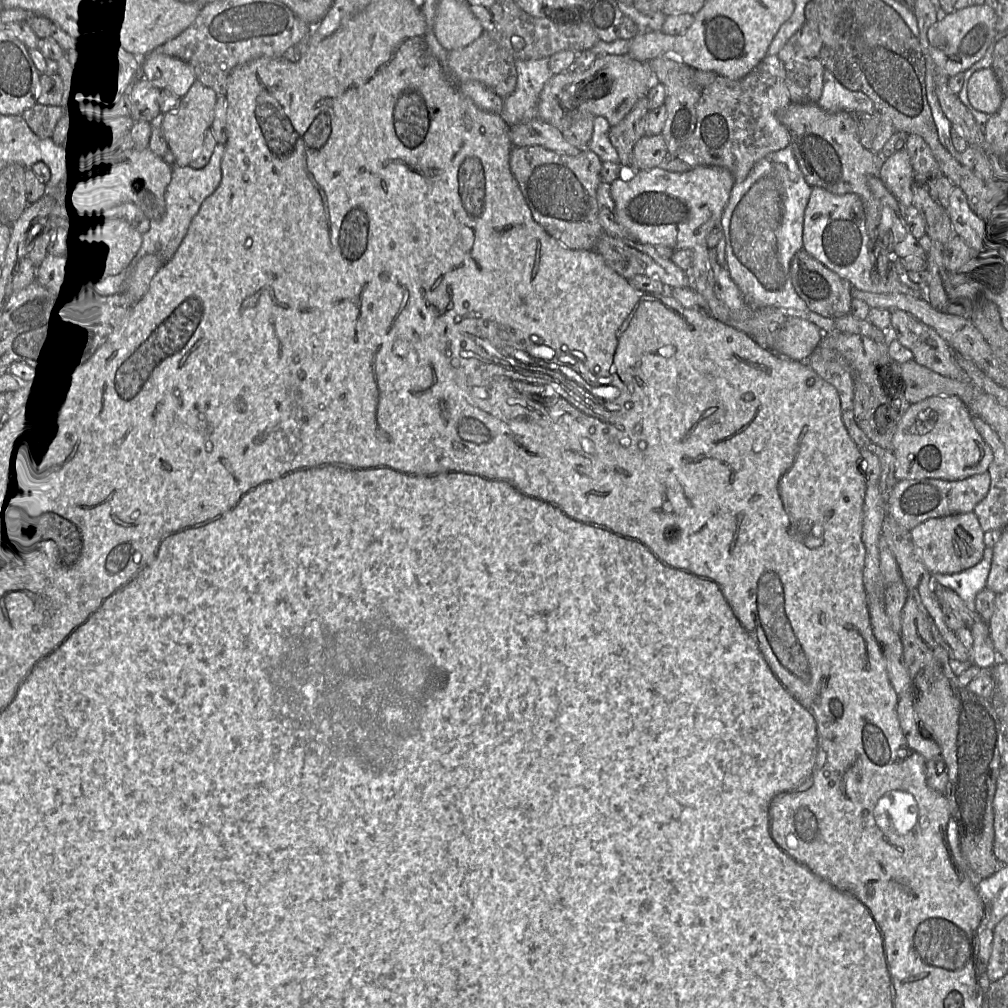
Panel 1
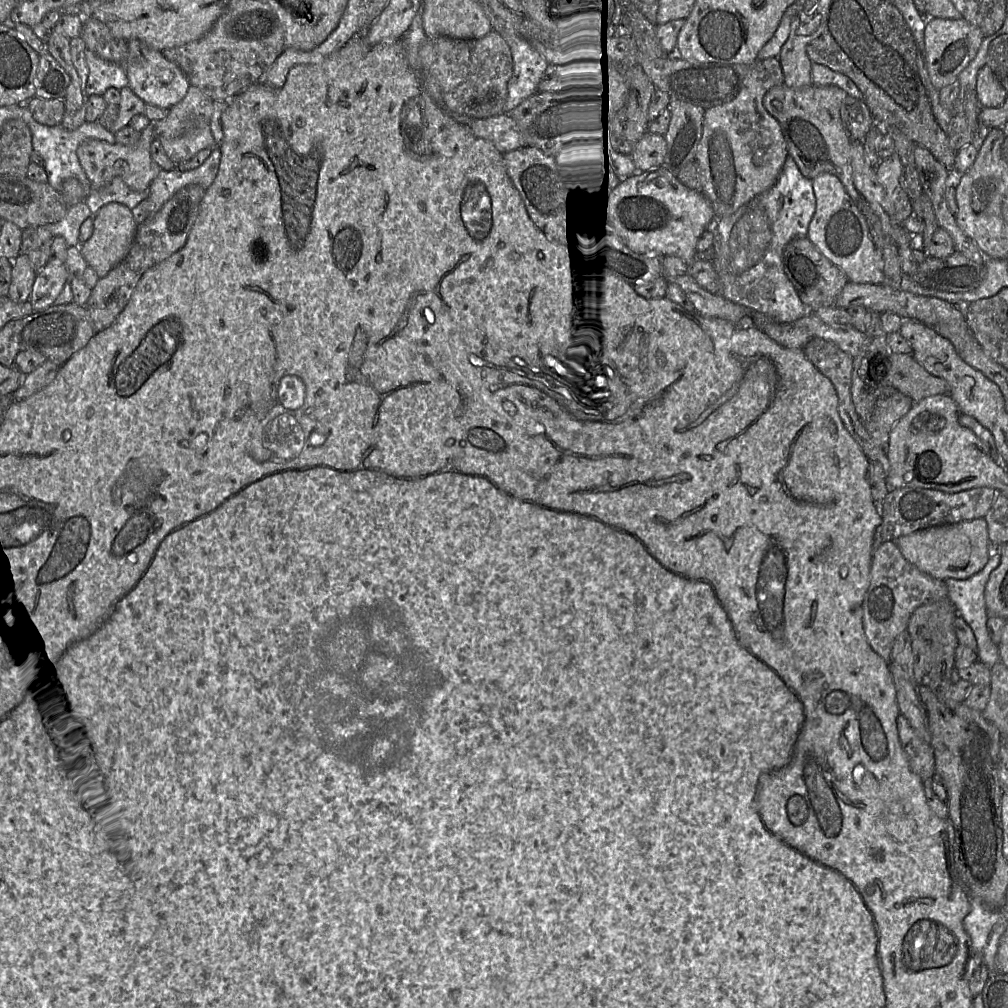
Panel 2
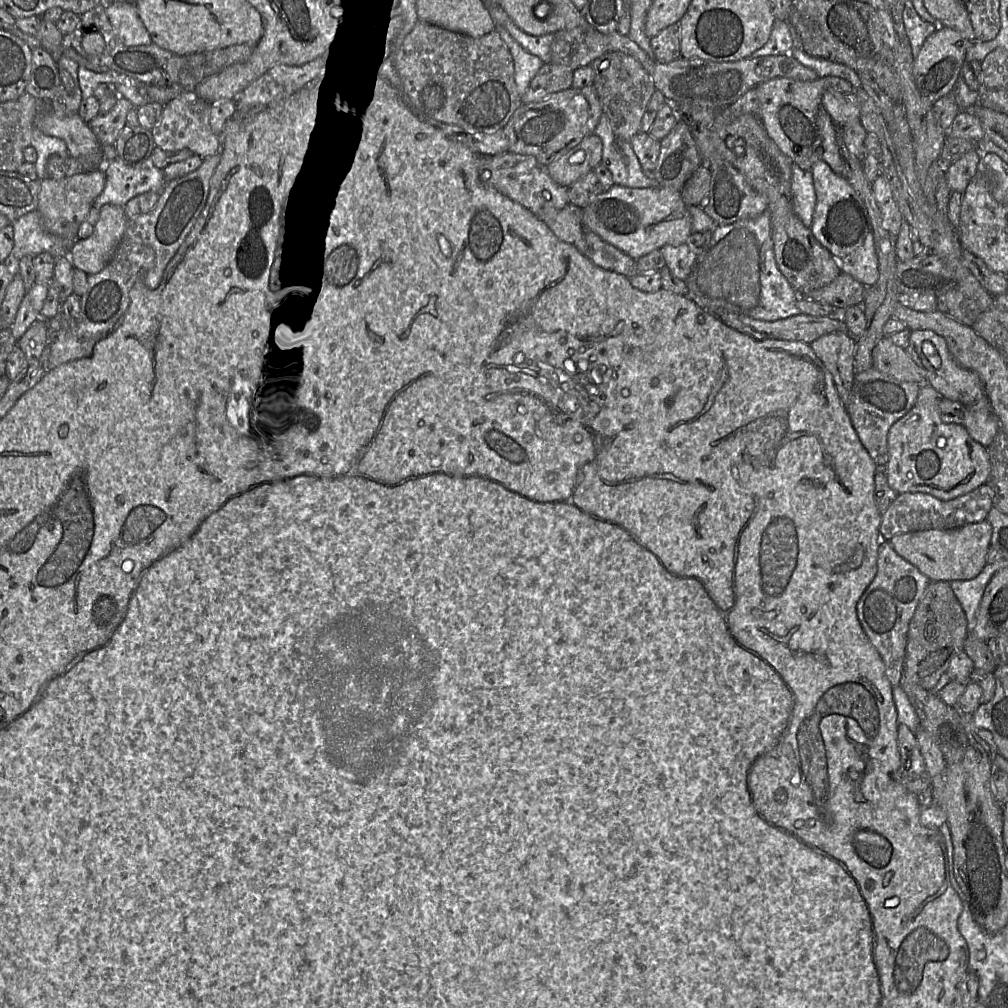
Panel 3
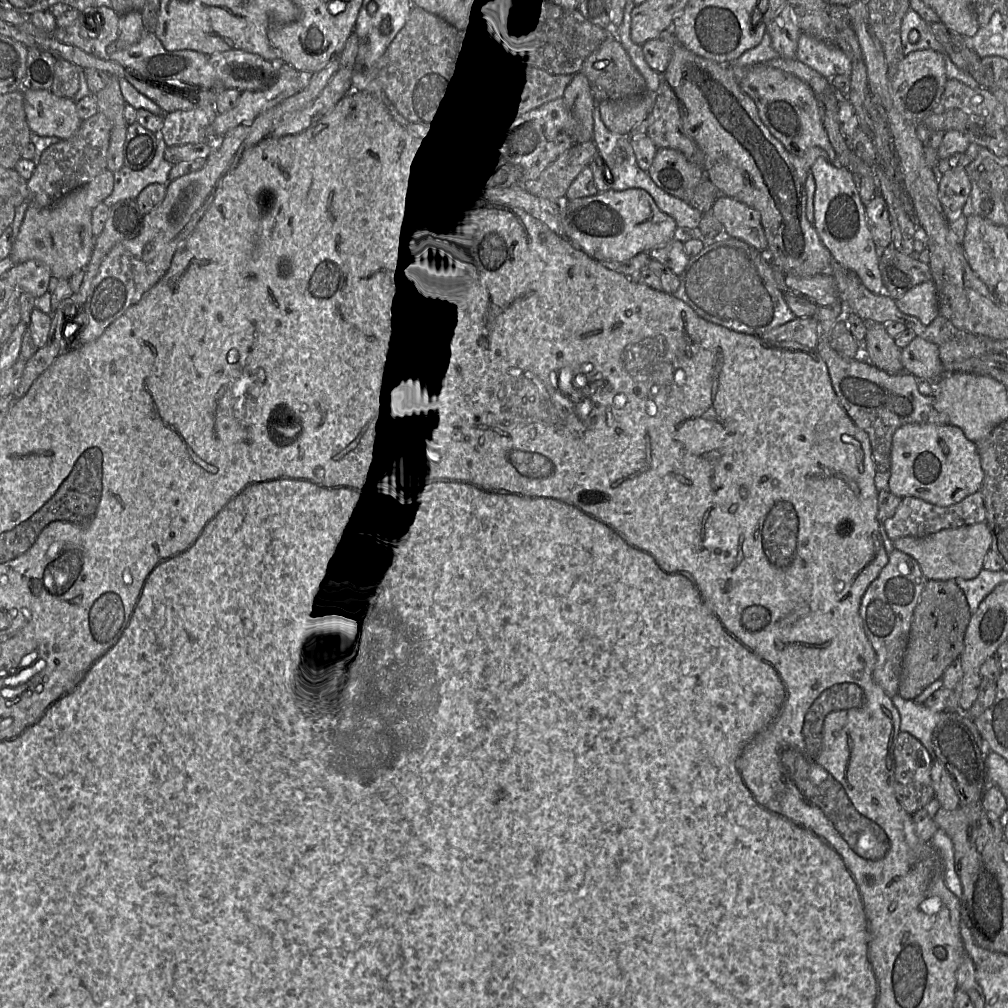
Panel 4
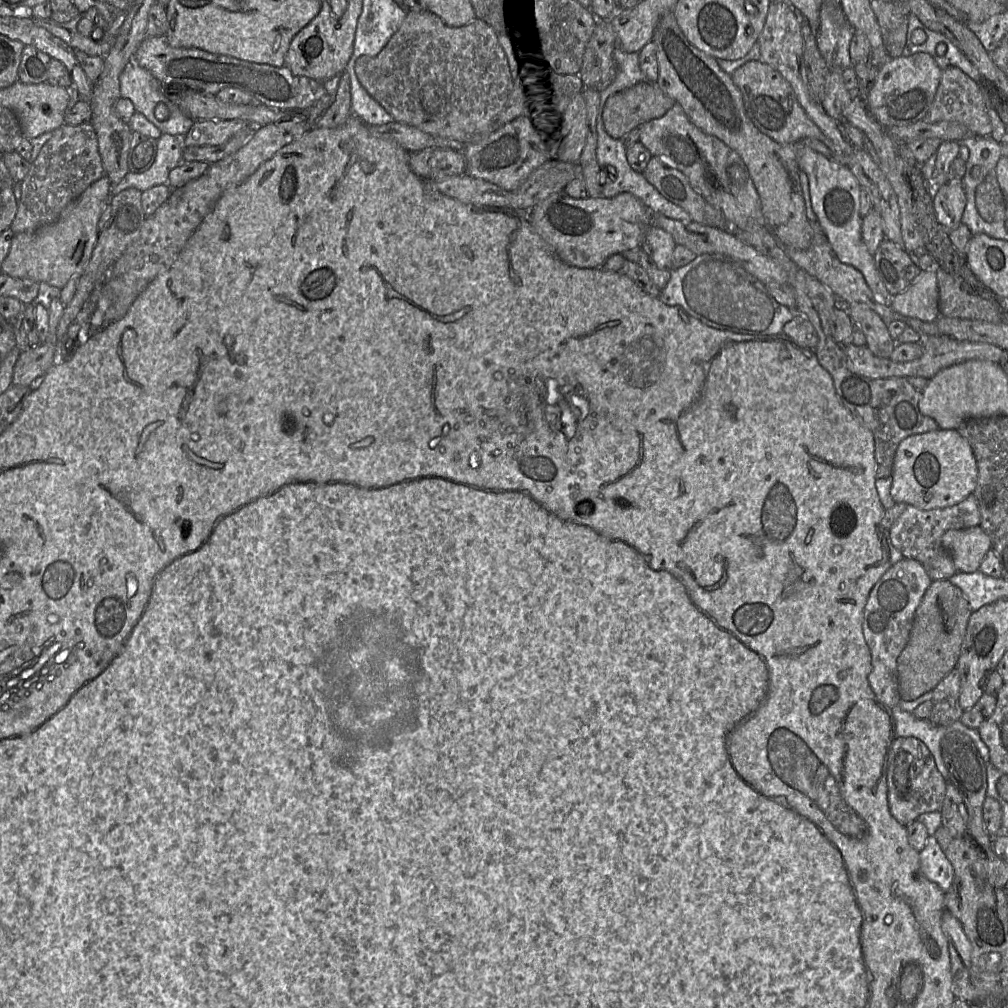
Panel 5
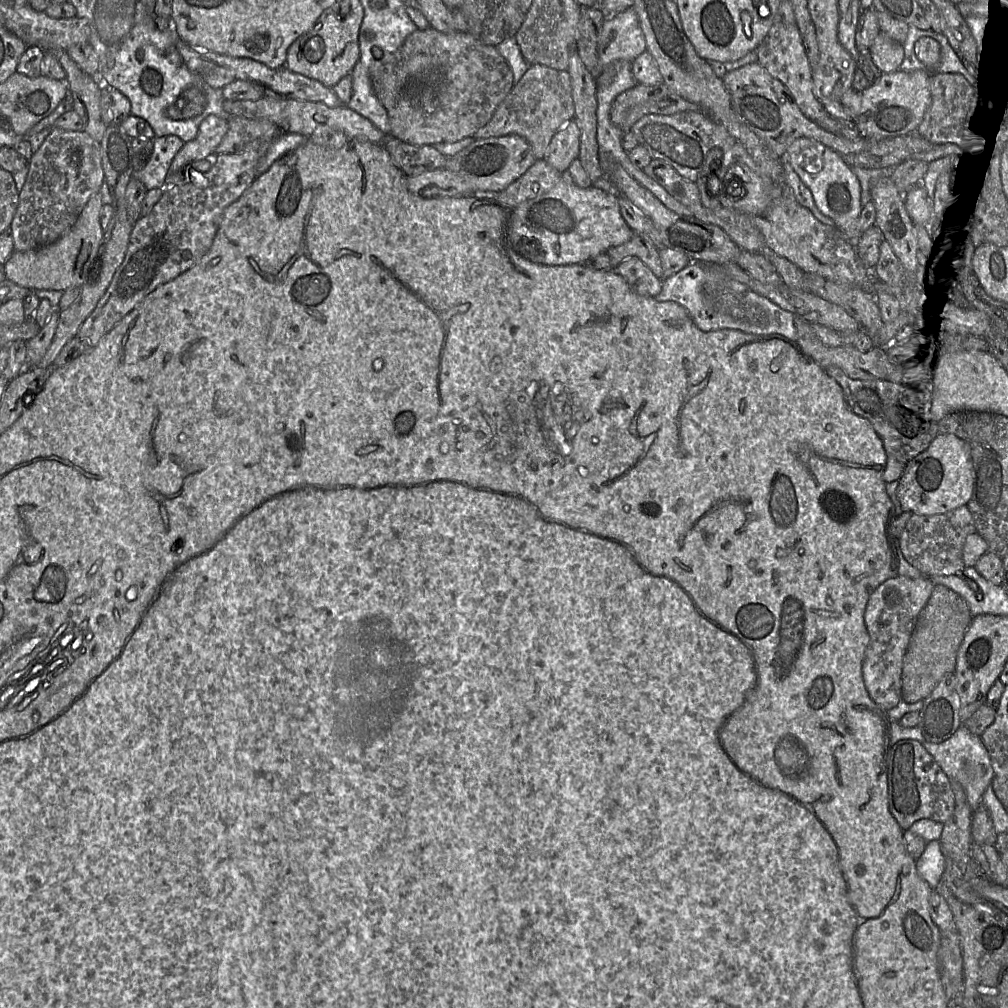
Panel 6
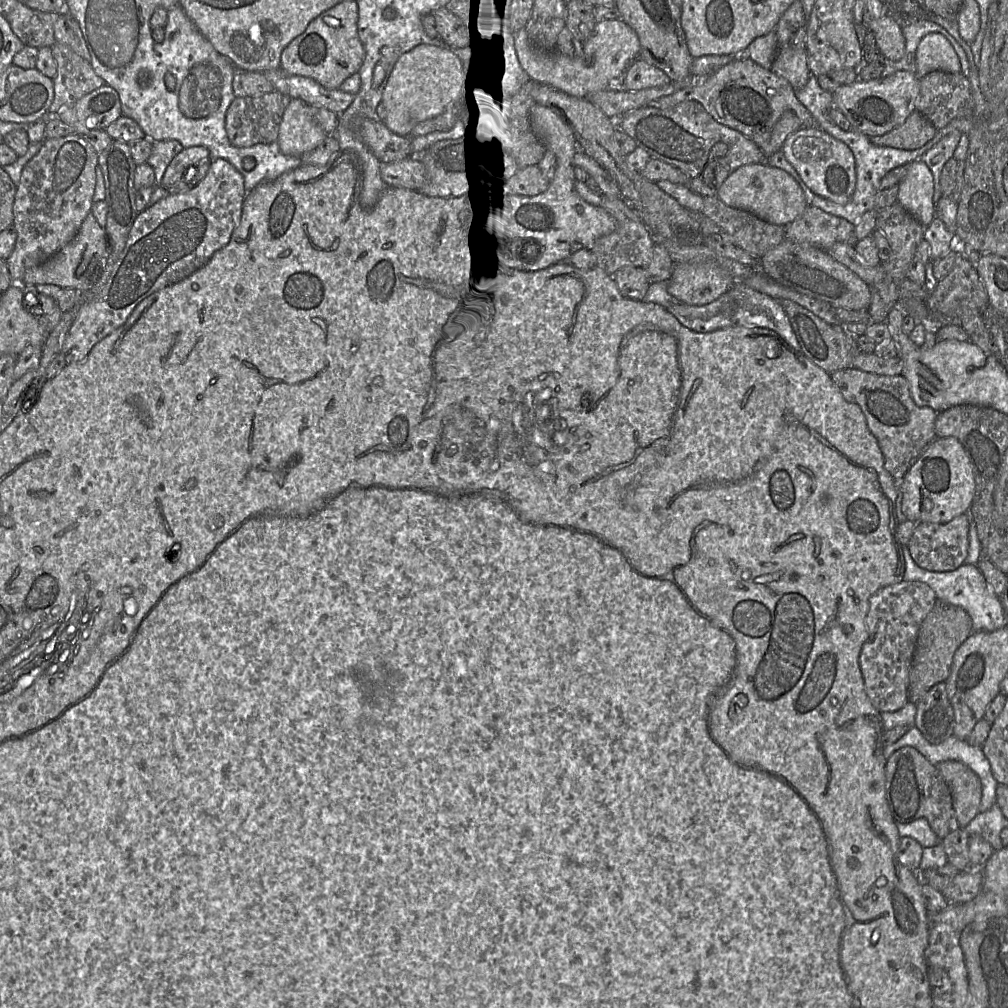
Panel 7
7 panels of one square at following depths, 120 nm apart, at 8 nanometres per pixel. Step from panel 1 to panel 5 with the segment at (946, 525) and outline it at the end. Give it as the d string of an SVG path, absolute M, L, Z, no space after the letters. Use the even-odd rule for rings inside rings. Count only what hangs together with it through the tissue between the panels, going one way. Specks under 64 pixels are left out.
M980 526L951 529L942 537L942 545L952 556L957 572L973 573L993 547L992 538Z

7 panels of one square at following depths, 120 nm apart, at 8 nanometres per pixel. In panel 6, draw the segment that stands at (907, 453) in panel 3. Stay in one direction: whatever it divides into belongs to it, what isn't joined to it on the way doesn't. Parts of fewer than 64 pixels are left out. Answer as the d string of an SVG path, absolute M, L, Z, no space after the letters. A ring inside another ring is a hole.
M939 433L929 446L910 460L898 480L896 496L902 512L918 515L937 515L967 505L974 491L974 468L969 445L955 434Z

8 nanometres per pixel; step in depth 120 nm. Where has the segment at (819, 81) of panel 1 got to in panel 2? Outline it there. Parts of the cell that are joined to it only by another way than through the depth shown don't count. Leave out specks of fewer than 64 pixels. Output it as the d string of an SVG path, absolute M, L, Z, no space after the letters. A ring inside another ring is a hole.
M804 9L797 14L790 27L790 34L782 46L778 59L784 75L784 84L790 88L801 88L812 85L811 63L806 47L810 42L817 39L823 32L823 23L820 25L820 17L815 13L806 13Z

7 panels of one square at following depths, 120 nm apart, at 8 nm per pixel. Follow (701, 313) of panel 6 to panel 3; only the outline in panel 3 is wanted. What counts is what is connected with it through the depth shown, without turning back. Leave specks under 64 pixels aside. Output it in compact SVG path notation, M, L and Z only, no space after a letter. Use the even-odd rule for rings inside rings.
M768 210L756 218L741 219L732 224L715 226L708 247L697 255L685 283L688 289L687 297L716 317L720 316L720 311L727 311L758 320L776 321L801 314L796 304L798 293L781 273L775 260L771 216Z

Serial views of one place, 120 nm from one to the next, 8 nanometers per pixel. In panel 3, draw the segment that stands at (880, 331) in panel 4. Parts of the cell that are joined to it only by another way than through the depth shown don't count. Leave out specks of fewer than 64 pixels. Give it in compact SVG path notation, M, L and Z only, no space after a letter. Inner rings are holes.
M885 335L875 345L872 359L875 368L897 380L916 382L920 386L928 384L927 379L907 351L895 345L889 336Z

